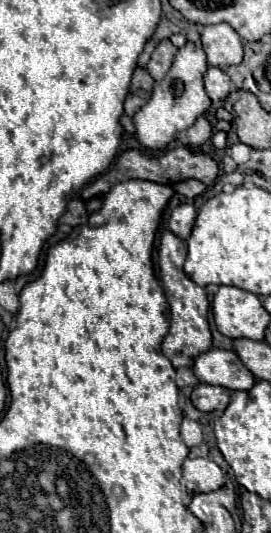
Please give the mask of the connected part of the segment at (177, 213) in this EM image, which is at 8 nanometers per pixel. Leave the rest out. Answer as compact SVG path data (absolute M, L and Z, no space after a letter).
M179 204L173 208L171 212L171 220L169 220L169 230L179 236L179 238L189 238L191 230L193 230L193 224L195 224L195 216L197 216L197 210L195 206L191 204Z

